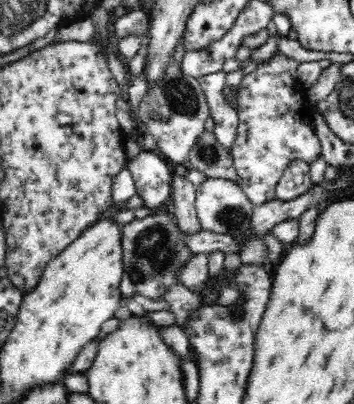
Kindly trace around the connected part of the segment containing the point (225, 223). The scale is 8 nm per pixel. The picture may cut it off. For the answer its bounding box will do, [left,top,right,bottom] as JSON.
[195,177,268,265]

